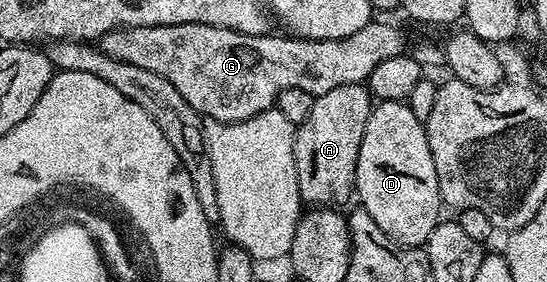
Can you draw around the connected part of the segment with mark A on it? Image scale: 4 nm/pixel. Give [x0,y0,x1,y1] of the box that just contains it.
[292,82,375,208]

